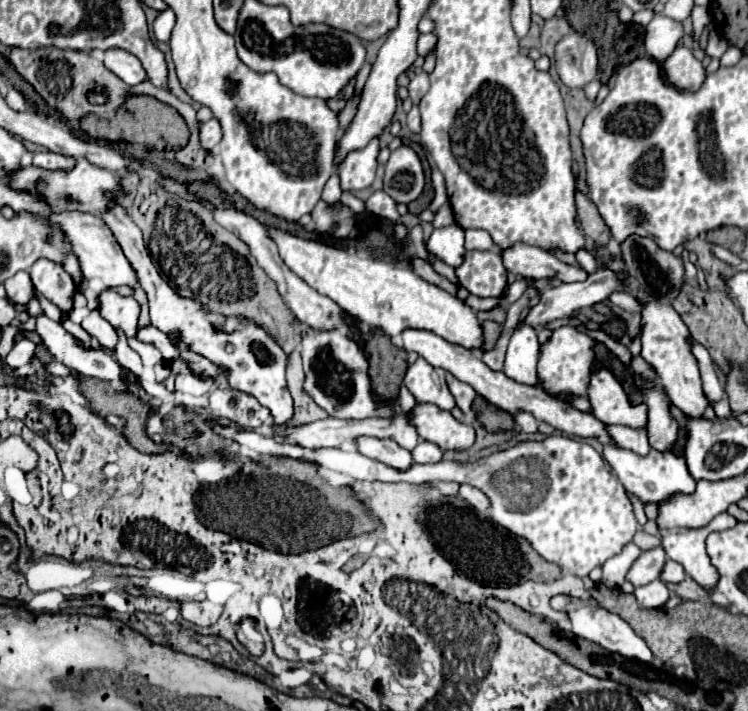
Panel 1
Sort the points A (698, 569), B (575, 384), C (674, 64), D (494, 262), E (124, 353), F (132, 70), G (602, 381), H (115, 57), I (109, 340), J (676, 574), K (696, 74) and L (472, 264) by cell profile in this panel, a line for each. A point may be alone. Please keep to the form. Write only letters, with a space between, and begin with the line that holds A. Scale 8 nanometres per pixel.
A
B
C K
D L
E
F H
G
I
J

